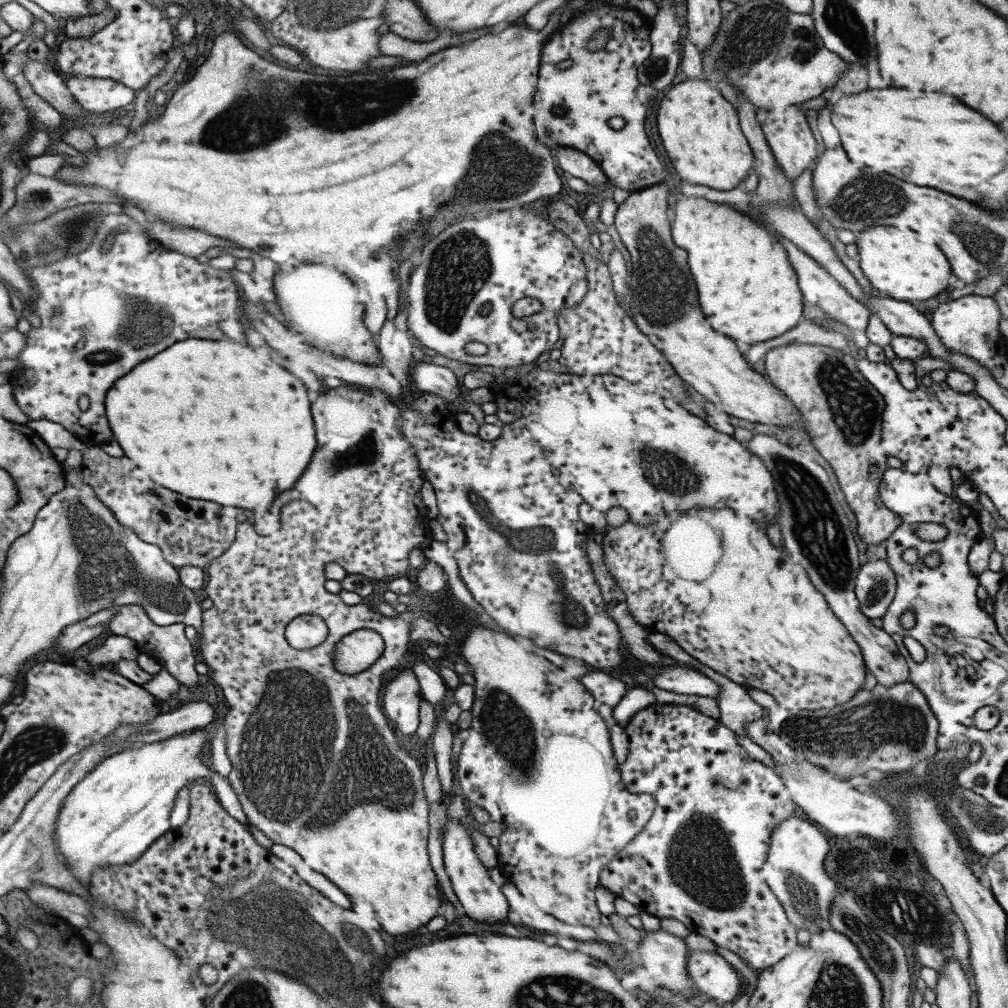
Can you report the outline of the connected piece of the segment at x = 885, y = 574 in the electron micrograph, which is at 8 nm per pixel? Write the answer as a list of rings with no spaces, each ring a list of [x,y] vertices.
[[[886,559],[868,562],[860,567],[855,593],[860,610],[869,618],[883,618],[895,597],[897,580]]]

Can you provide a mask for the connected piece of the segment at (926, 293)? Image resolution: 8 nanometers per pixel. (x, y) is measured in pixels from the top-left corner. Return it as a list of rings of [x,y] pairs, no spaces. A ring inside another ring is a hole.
[[[872,226],[856,234],[860,268],[872,287],[900,302],[926,301],[949,292],[954,282],[946,255],[931,242],[909,229]]]

